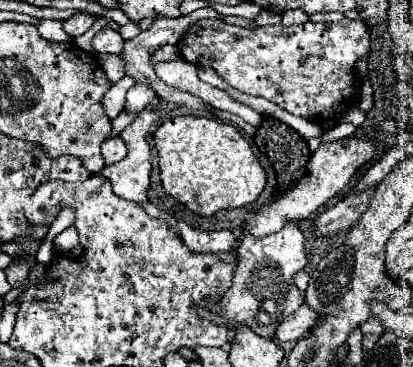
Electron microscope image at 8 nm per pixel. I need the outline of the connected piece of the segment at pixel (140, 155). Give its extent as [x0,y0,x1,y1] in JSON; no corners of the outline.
[98,99,164,201]

